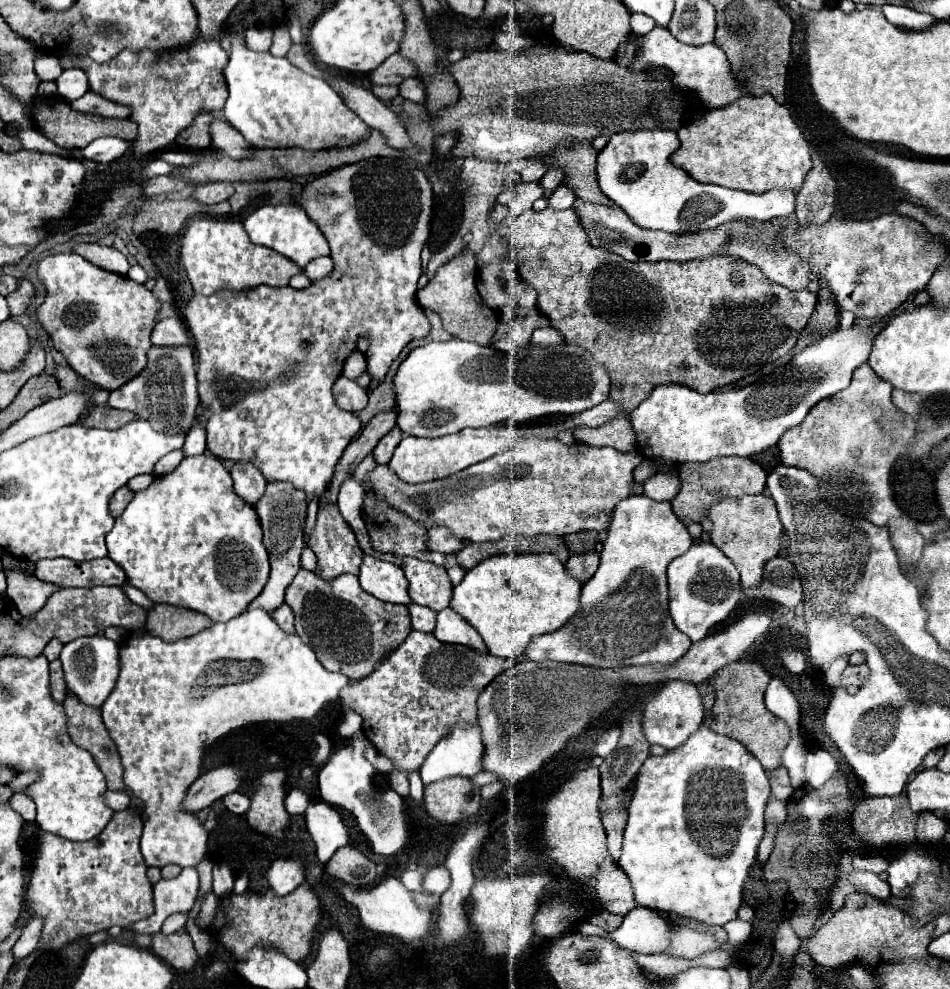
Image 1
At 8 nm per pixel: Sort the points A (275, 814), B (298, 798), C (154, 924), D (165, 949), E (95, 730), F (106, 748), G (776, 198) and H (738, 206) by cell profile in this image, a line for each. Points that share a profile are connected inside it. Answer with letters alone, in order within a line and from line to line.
A
B
C
D
E F
G H

